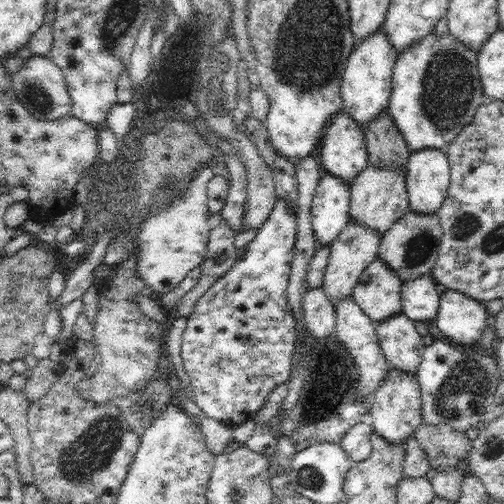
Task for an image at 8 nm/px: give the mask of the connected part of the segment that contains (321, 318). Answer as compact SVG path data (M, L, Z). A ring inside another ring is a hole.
M322 287L308 289L302 297L305 330L316 339L335 335L335 306Z

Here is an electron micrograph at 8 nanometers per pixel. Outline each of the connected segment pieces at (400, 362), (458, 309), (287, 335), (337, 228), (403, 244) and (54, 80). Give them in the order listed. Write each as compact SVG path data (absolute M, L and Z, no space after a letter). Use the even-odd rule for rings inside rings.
M396 313L375 326L378 344L392 366L416 374L427 339L421 336L411 318Z
M441 288L436 326L454 343L477 345L491 316L486 305L454 289Z
M280 198L274 205L270 216L266 219L266 222L260 226L256 237L246 246L246 253L240 260L236 260L236 264L222 276L218 278L216 282L204 292L204 294L196 301L192 312L187 316L186 329L183 333L181 355L184 363L186 373L188 373L188 379L190 379L190 388L194 395L193 401L201 408L205 416L227 423L230 426L237 426L246 422L247 420L254 420L256 418L257 411L259 411L265 404L270 391L276 386L282 383L290 382L292 378L292 370L295 366L295 357L297 356L296 350L298 350L297 344L297 325L296 319L294 319L294 311L290 307L287 297L287 286L291 274L291 262L294 256L294 249L296 246L297 237L297 218L292 213L292 207L290 207L287 200Z
M323 172L310 210L316 244L332 244L351 219L349 184L332 173Z
M409 209L381 236L378 257L390 265L402 282L430 273L439 258L442 226L436 213L418 213Z
M38 54L25 60L22 67L11 76L12 87L18 101L35 118L56 121L71 114L72 102L69 98L65 77L60 69L48 56Z

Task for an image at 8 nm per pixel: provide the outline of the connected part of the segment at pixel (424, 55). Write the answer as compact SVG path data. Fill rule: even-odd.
M434 30L420 39L418 43L408 46L396 58L388 112L404 135L411 151L438 148L447 153L450 143L456 138L456 135L472 122L477 109L482 104L482 98L484 98L477 57L478 52L471 50L466 43L458 41L450 31L438 38Z

